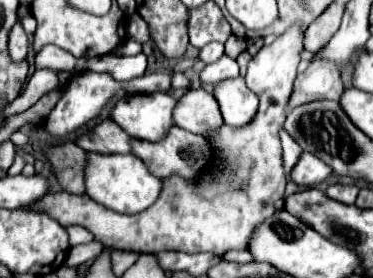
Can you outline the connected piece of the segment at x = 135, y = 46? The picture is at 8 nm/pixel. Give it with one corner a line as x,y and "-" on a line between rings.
127,39
123,45
117,47
117,51
113,51
115,55
137,55
141,53
141,43
139,41
133,41
133,39

